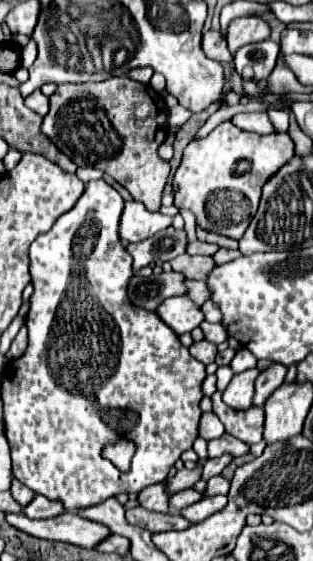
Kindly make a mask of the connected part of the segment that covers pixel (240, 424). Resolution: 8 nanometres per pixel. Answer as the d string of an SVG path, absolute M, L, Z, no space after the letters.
M216 391L212 399L212 411L218 415L218 419L224 423L225 431L236 439L254 445L262 441L262 429L264 429L264 409L262 407L250 407L246 411L234 411L220 399L220 391Z

